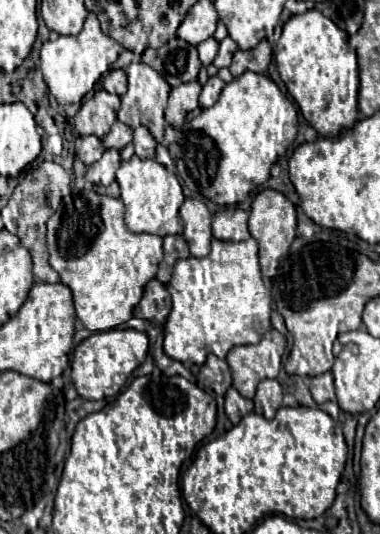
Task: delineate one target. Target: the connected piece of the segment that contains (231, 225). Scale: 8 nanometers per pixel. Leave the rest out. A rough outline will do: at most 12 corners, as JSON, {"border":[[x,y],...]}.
{"border":[[218,211],[212,233],[222,241],[246,241],[248,211]]}

